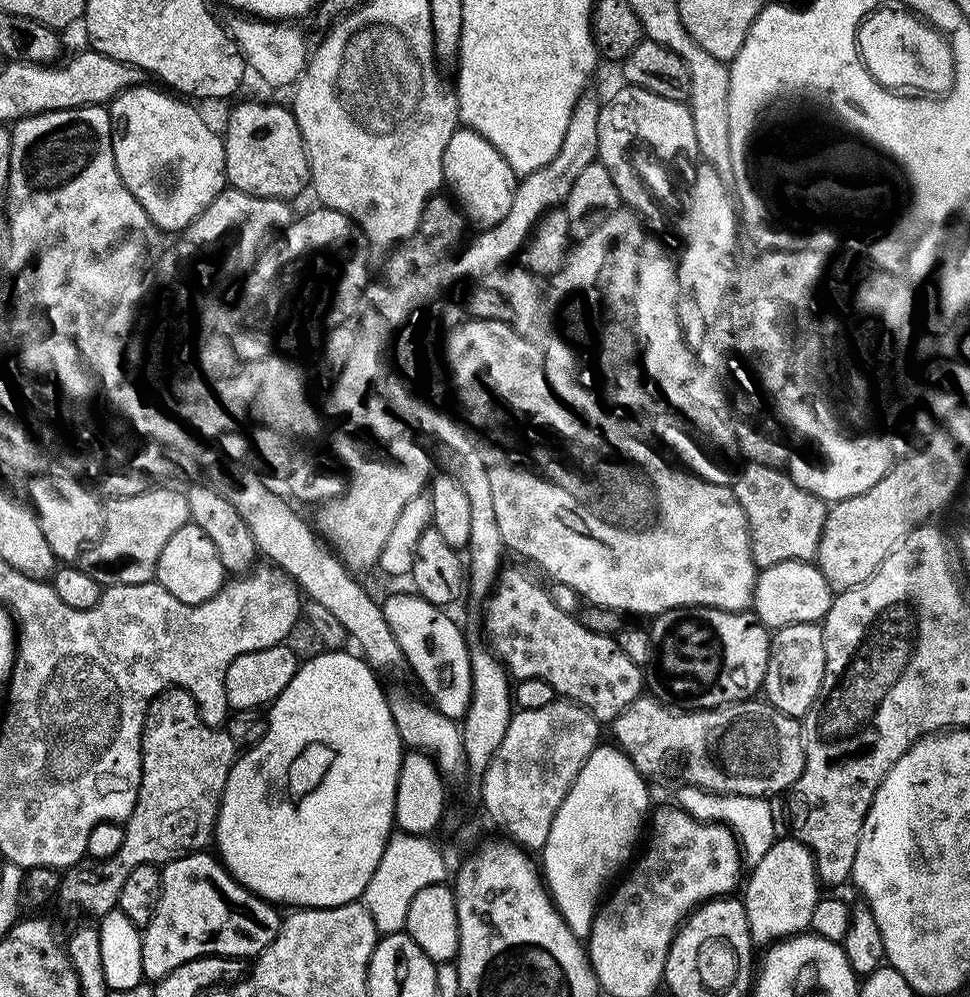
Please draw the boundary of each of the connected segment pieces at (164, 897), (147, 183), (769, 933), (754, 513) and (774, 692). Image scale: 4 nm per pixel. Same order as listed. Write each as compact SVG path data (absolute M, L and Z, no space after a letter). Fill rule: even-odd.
M197 850L172 860L160 868L160 877L162 886L158 906L154 910L154 918L143 929L140 942L145 981L160 980L170 974L174 966L182 966L182 962L203 956L255 958L262 950L266 950L266 946L270 946L270 942L274 942L282 919L281 913L276 913L279 912L277 905L243 888L211 851Z
M137 86L127 88L125 92L121 92L115 100L110 104L110 115L114 121L114 135L112 138L112 149L114 150L114 158L116 159L116 169L122 178L122 182L130 190L130 194L134 194L134 198L138 198L138 202L142 206L142 210L146 210L146 214L151 218L152 223L165 234L171 232L183 233L188 225L196 220L206 210L206 206L210 206L210 202L214 202L214 198L226 187L226 177L224 175L224 142L219 135L212 133L212 128L191 108L183 99L177 98L175 95L169 94L167 91L161 90L159 87L148 88L149 86Z
M777 838L757 864L751 865L752 873L749 876L747 873L742 888L746 922L750 926L752 943L756 946L771 946L778 940L787 940L789 936L807 933L814 906L822 895L822 885L816 879L814 853L795 838L787 839Z
M749 462L737 476L735 473L730 487L748 519L750 554L757 569L787 560L815 561L822 526L828 517L829 505L825 501L810 494L810 490L802 490L787 471L755 462Z
M794 622L771 633L762 696L787 716L803 718L814 706L822 678L826 674L826 642L823 627L817 622Z

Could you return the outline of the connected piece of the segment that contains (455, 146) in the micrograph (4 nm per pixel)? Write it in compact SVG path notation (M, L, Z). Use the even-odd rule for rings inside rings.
M457 130L448 144L448 152L450 155L444 165L444 174L450 184L452 180L458 191L476 192L480 184L485 184L492 192L505 192L501 200L492 200L489 204L472 204L468 212L466 208L466 216L471 223L473 220L474 223L481 224L479 227L484 230L494 227L507 214L508 207L512 204L512 197L508 193L511 193L518 183L516 173L507 162L497 158L496 149L488 140L483 140L477 132L471 130Z

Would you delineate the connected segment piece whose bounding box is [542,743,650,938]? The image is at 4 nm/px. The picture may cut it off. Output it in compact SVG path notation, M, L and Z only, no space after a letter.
M601 743L590 758L586 758L566 798L562 798L554 822L550 822L550 838L546 838L542 849L542 875L548 892L566 926L581 938L587 937L592 929L596 910L609 887L608 879L633 859L642 840L640 827L643 824L645 827L650 812L649 781L625 752L608 744Z

